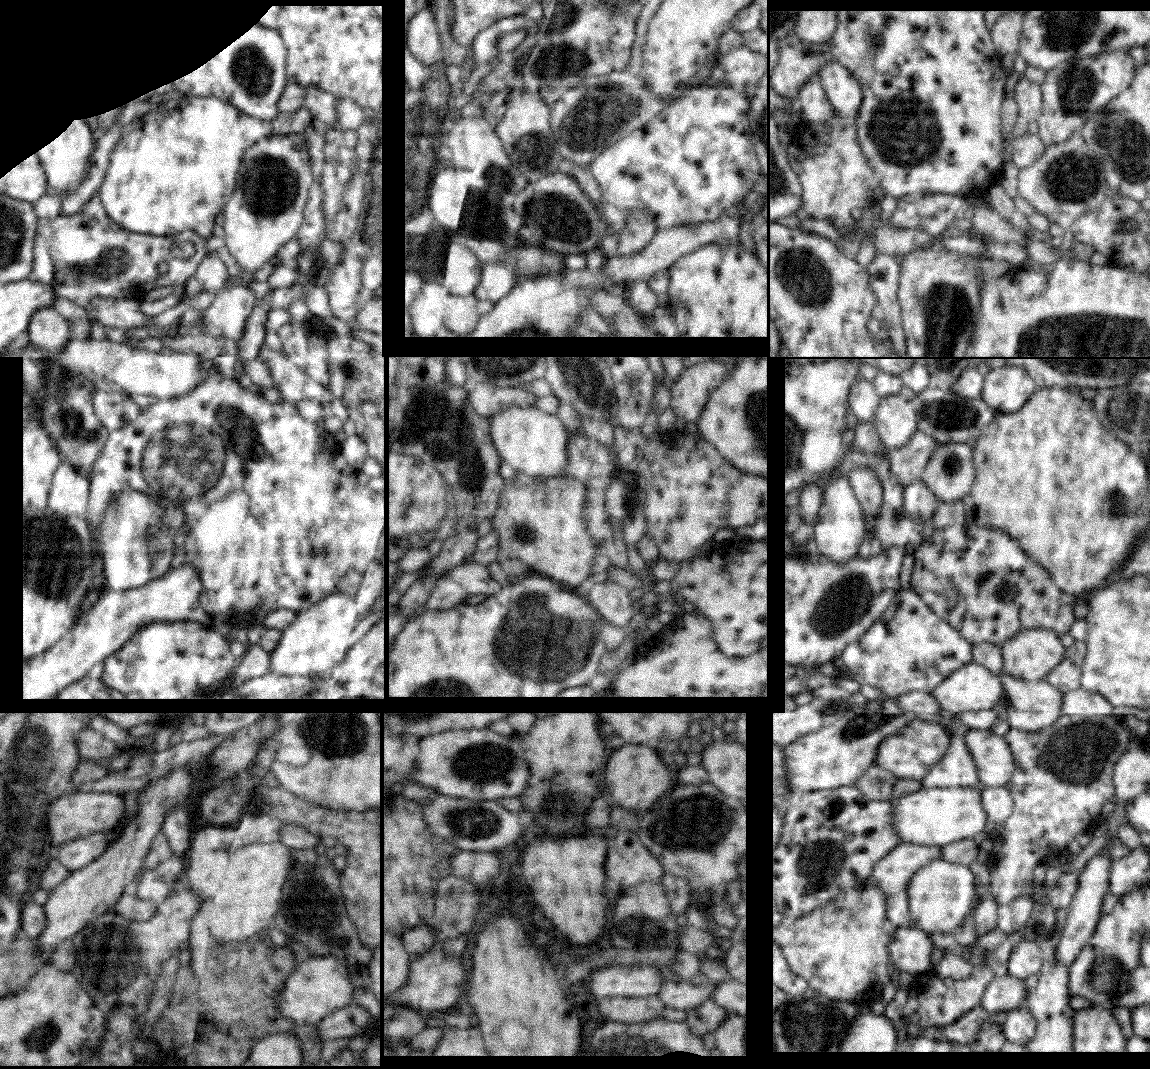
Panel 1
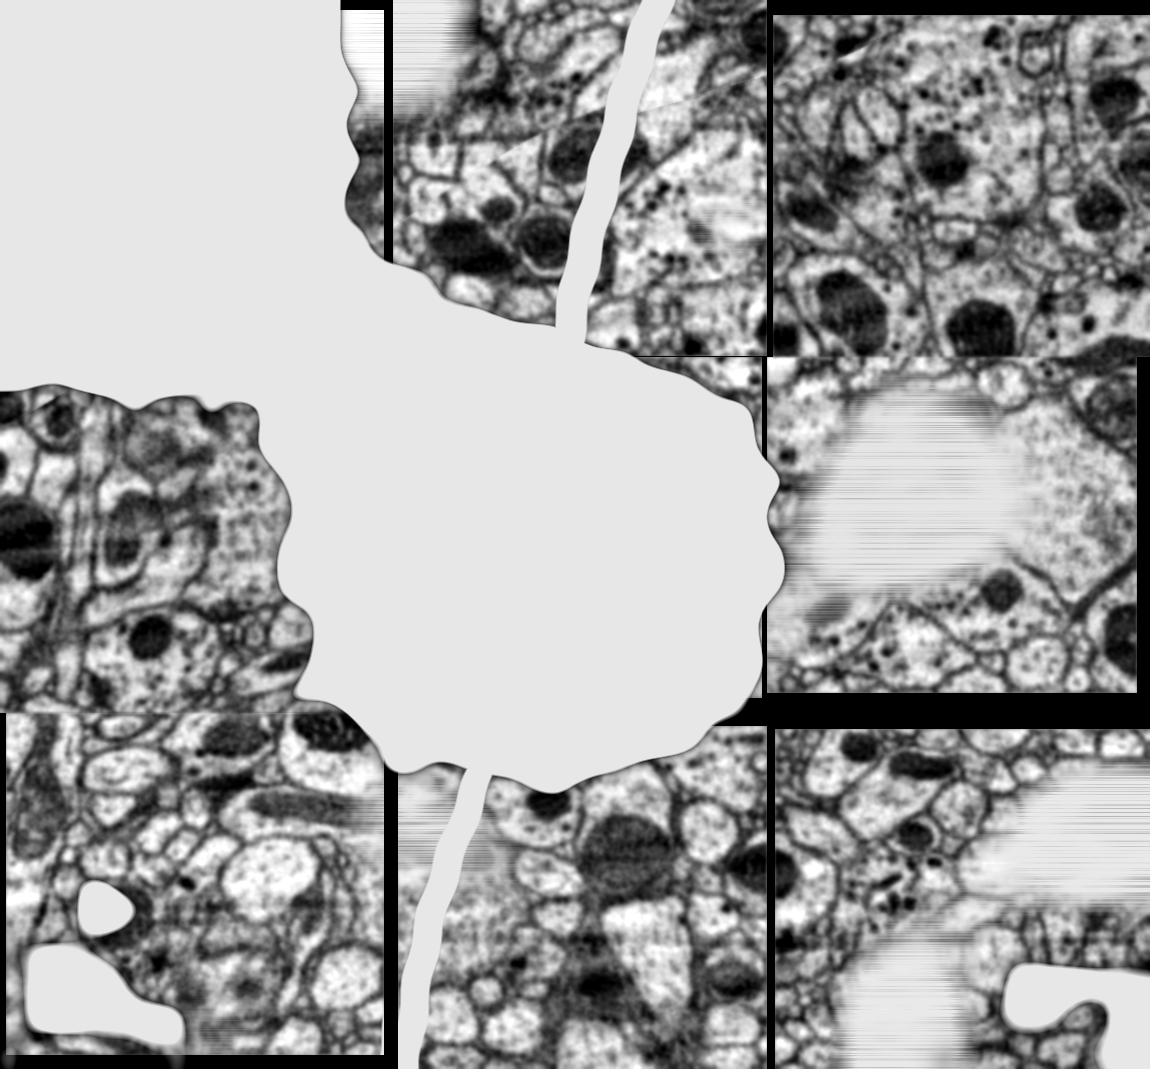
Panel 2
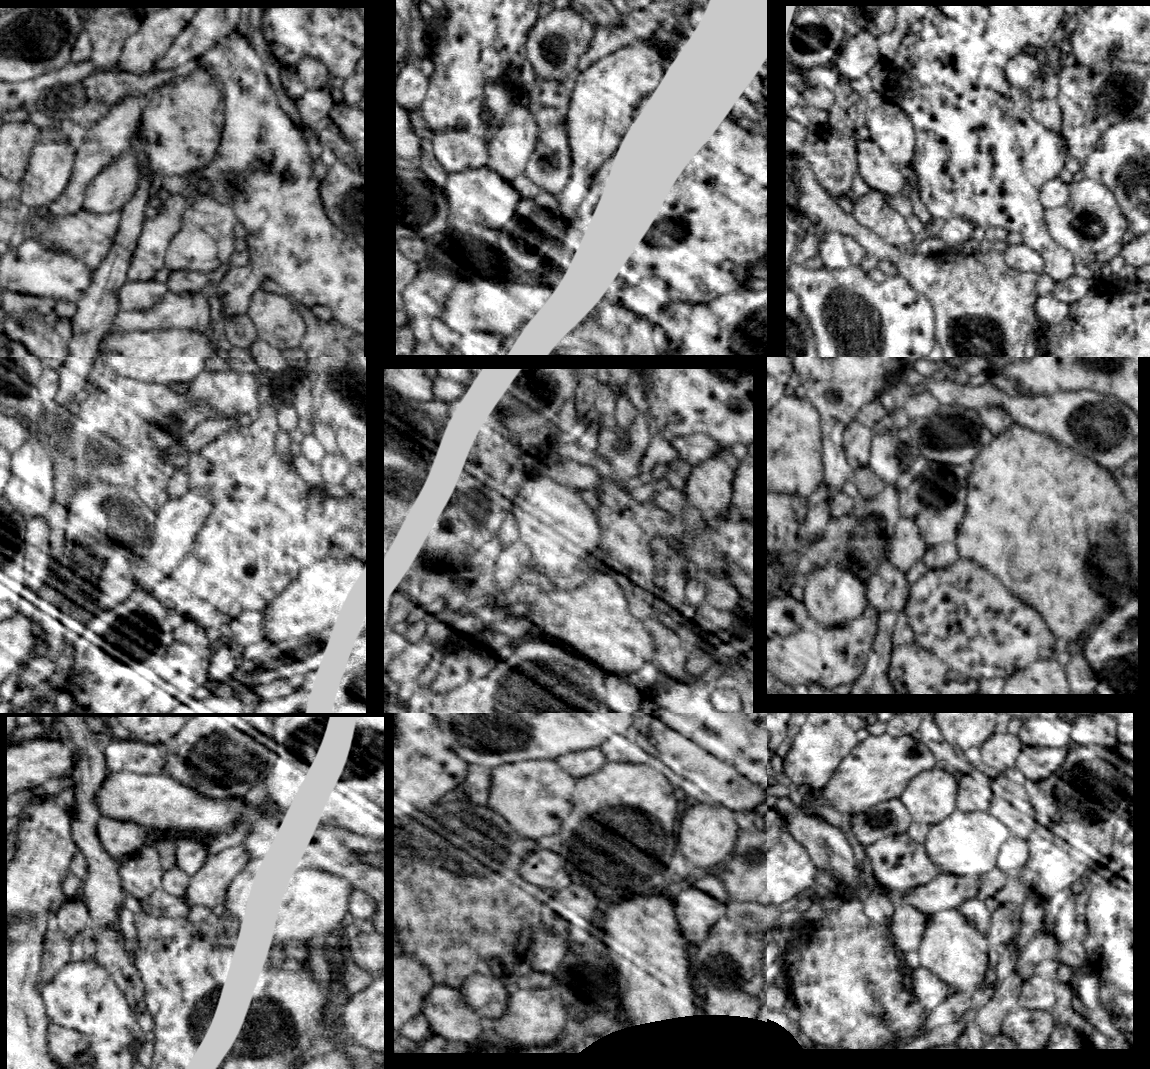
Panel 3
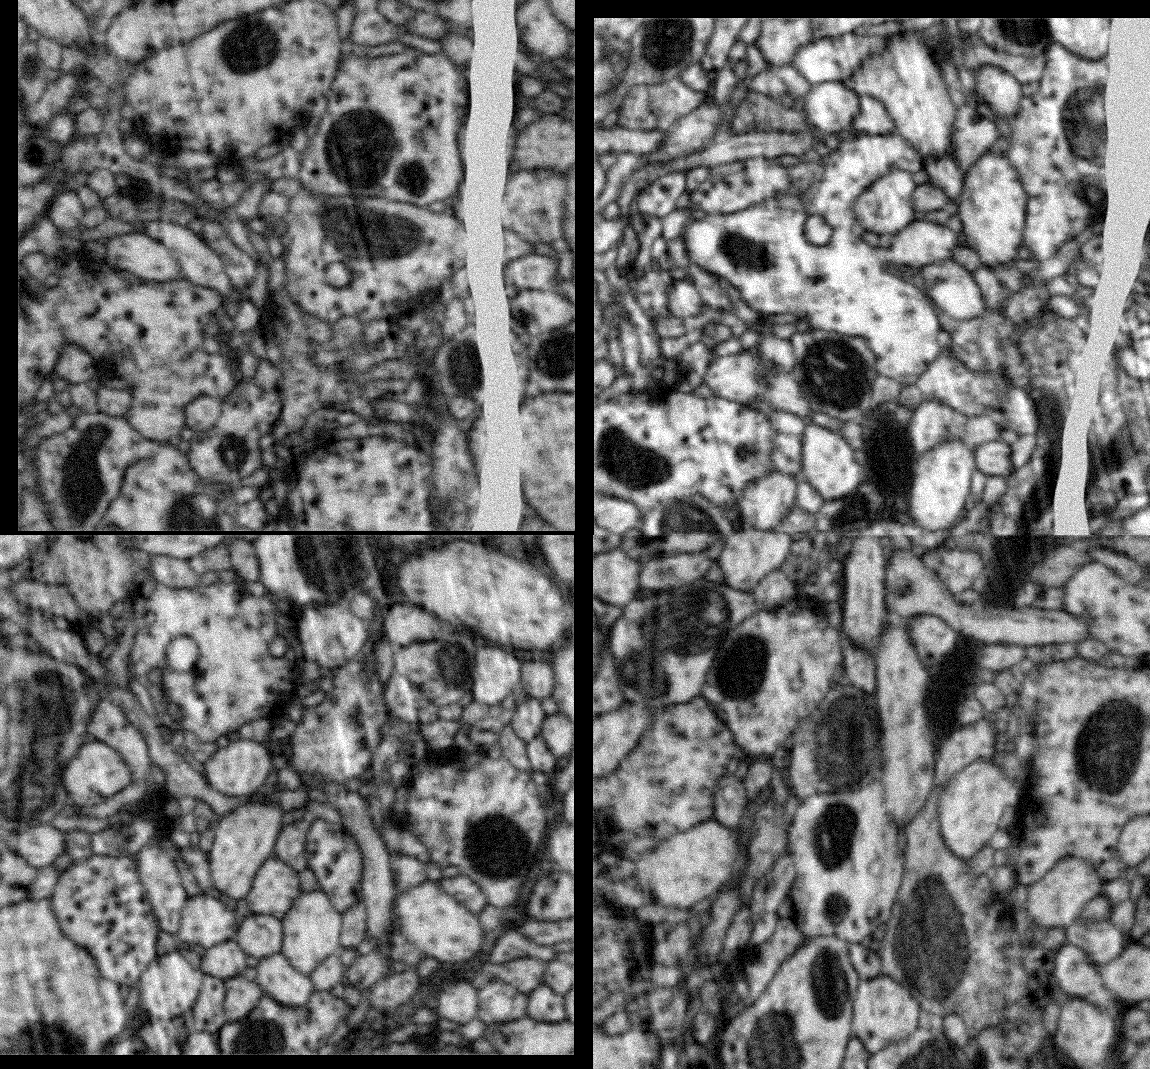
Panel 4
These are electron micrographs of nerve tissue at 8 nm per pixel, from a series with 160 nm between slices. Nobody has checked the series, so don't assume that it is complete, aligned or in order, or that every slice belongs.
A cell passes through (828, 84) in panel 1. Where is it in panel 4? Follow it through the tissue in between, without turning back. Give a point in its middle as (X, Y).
(138, 254)

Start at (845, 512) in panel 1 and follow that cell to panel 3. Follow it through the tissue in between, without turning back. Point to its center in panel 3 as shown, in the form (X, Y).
(831, 597)

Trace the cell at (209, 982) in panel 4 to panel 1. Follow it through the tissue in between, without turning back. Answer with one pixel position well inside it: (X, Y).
(1043, 698)

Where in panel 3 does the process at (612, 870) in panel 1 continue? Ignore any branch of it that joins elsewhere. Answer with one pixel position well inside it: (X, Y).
(696, 912)

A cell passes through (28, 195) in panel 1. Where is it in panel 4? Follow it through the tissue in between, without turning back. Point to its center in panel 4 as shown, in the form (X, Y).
(785, 29)

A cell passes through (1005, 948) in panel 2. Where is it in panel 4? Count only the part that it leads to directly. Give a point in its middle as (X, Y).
(445, 931)

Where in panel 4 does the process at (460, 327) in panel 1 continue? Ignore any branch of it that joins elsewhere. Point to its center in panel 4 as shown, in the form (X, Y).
(1022, 419)

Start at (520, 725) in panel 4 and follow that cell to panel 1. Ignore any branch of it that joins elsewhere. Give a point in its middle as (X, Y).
(682, 996)

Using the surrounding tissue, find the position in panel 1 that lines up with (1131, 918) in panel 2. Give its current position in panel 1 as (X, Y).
(1087, 865)

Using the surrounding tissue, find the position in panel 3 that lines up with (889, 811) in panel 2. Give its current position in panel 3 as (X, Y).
(853, 794)

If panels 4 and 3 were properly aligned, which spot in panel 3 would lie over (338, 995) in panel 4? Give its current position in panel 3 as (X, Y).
(1041, 876)

